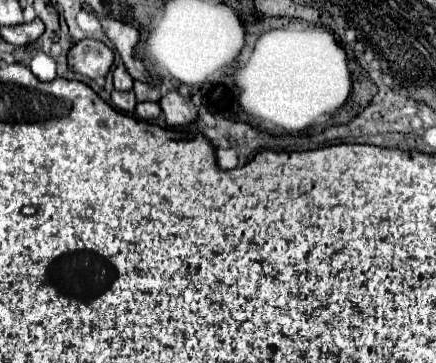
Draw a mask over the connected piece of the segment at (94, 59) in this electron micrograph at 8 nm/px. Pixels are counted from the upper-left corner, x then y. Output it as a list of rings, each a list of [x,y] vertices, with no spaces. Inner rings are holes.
[[[79,40],[67,54],[67,66],[71,72],[95,80],[109,74],[113,52],[99,40]]]

